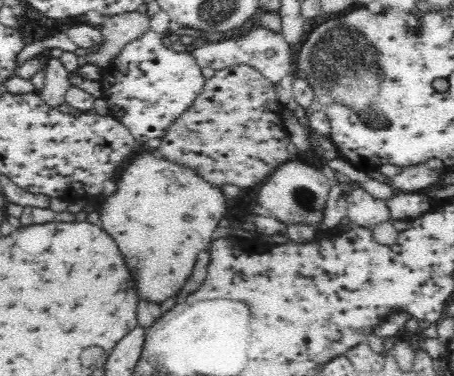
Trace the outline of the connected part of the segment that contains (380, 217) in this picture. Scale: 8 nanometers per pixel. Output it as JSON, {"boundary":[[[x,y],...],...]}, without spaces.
{"boundary":[[[351,187],[347,191],[345,208],[342,212],[352,225],[370,228],[377,223],[390,220],[390,211],[385,200],[371,196],[365,189]]]}

